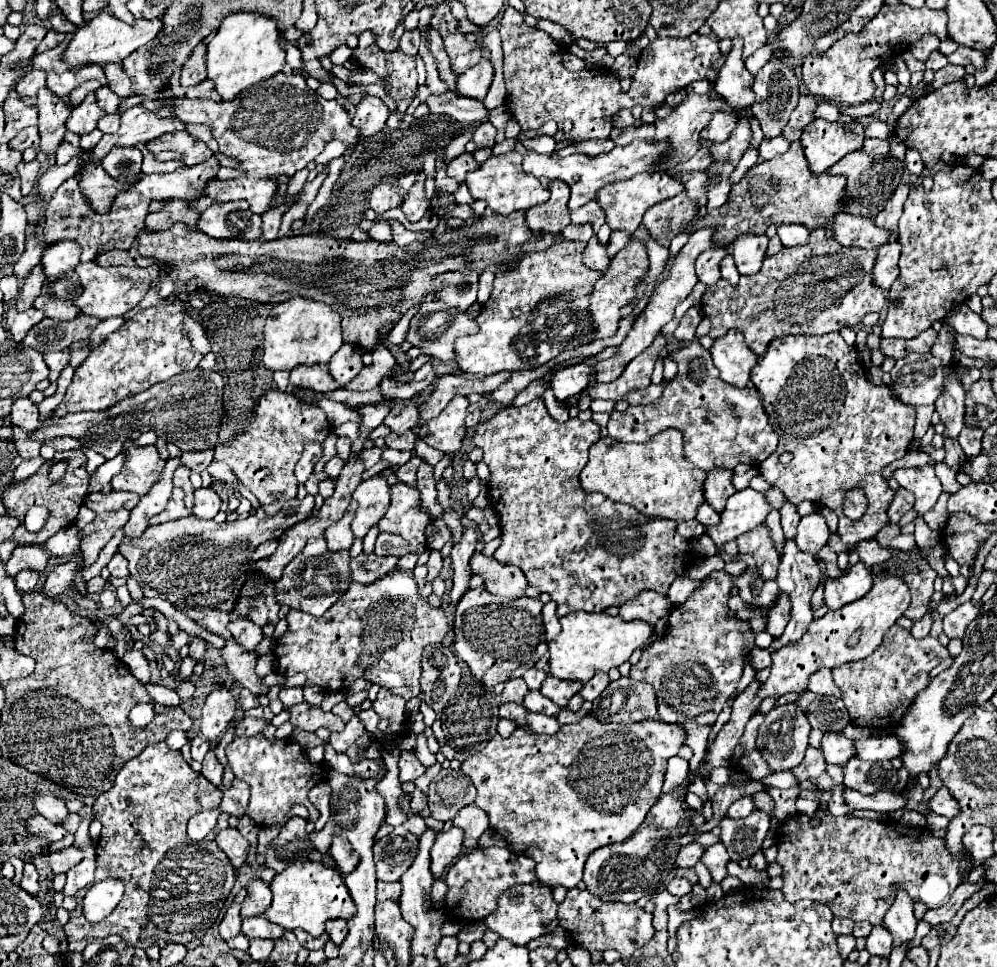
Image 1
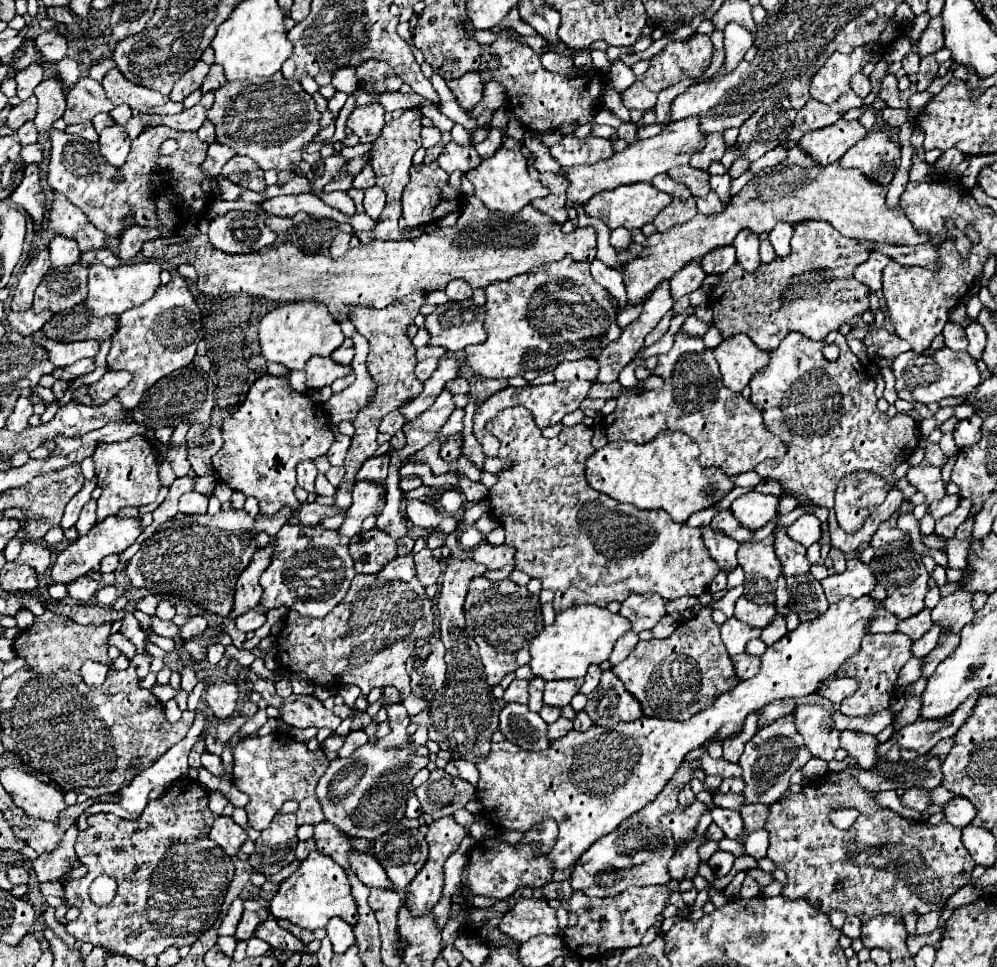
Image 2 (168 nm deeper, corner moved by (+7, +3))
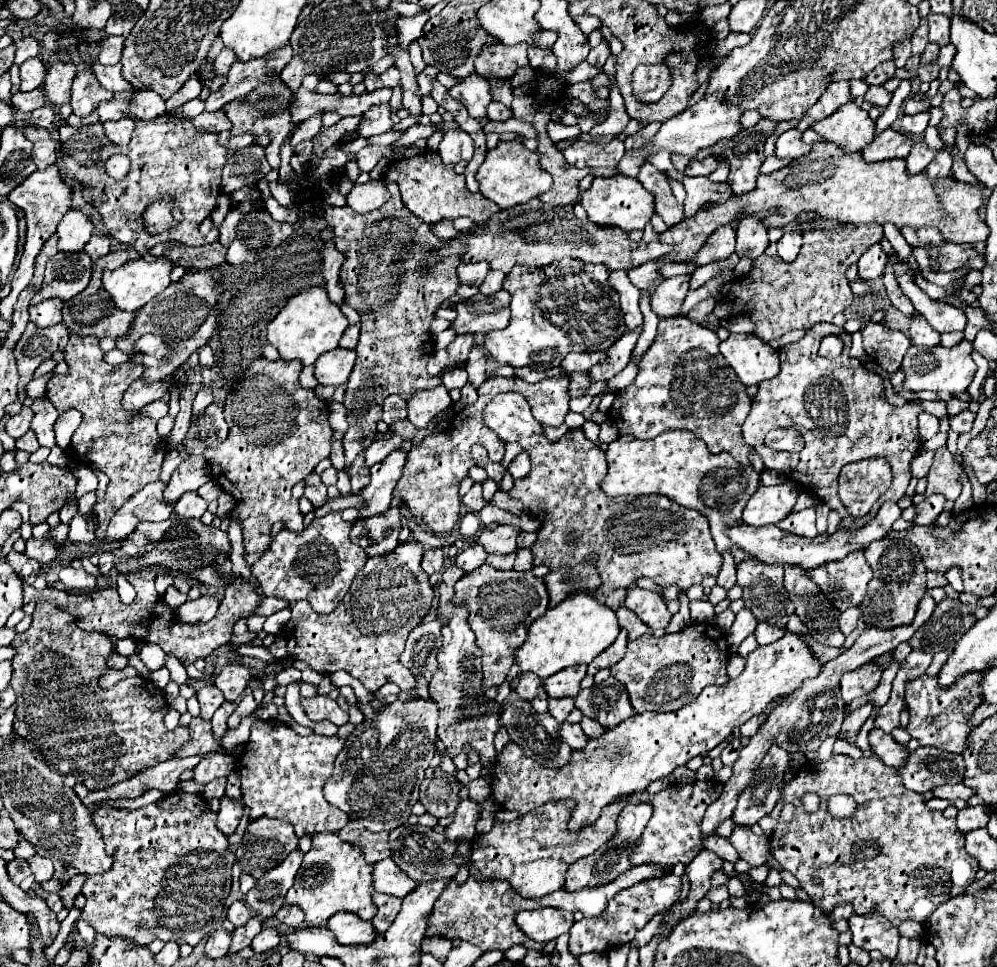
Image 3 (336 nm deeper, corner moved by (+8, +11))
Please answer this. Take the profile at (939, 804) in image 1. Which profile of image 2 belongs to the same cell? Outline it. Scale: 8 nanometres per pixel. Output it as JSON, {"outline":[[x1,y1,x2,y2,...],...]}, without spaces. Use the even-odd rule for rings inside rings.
{"outline":[[955,796,951,802,947,802,943,806,943,814,945,814,945,820,957,828,963,828,967,824,971,824,973,816,975,816,975,806,961,798,961,796]]}

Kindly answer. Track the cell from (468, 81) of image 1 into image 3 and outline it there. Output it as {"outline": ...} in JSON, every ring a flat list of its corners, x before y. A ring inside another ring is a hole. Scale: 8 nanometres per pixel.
{"outline":[[472,74,472,76,464,78,462,84,454,86,450,90,450,96,454,100,462,102,468,108,468,114,472,118,478,118,478,120,486,116,486,106,492,100,490,84,482,76,478,76,478,74]]}

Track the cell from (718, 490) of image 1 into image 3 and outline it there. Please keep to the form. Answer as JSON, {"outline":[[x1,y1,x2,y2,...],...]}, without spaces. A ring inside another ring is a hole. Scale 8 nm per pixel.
{"outline":[[884,502,880,506,876,518,870,520,868,524,864,524,862,528,838,528,834,534,820,534,814,540,802,538,802,536,790,536,784,530,780,530,778,526,752,528,748,524,728,528,728,536,730,536,730,540,734,540,734,544,740,544,740,548,752,552,752,556,756,556,758,560,764,560,766,564,782,564,782,566,788,564,788,566,800,566,800,568,808,570,808,568,816,568,826,562,832,562,832,560,844,560,844,556,848,556,850,552,866,550,870,546,870,542,882,540,886,536,886,532,892,528,894,520,898,520,900,516,902,516,902,508,896,502]]}

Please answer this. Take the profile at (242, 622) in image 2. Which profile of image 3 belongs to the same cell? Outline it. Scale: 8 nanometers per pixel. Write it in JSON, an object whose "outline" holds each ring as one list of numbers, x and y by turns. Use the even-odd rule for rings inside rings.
{"outline":[[264,598,264,602,254,610,254,614,264,614,264,616,270,616,278,610,284,610,288,608,288,600,282,600,282,598]]}

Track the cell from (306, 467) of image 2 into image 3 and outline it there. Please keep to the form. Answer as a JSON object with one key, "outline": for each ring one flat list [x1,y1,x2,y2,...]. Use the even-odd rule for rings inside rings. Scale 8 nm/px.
{"outline":[[310,474,306,478,306,492,304,492,304,496,314,504,314,510,326,504,326,500,328,500,326,486,322,484,322,480,320,480,318,474]]}

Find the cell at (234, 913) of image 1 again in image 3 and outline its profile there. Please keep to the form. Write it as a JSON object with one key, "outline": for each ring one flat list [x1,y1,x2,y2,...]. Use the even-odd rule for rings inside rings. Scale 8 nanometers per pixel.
{"outline":[[240,900,240,902,234,902,230,908,228,908,228,916,226,916,236,928,240,928,240,924,246,924,252,914,250,914,250,908]]}

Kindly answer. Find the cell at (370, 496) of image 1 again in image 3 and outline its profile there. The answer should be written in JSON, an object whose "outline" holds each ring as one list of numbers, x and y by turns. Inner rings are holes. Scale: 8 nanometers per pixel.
{"outline":[[394,434,390,440,374,440,372,446,364,452,364,456,366,456,366,464,372,466,372,464,376,464,376,462,382,462,392,450,400,448,402,442,404,442,404,438,398,436,398,434]]}

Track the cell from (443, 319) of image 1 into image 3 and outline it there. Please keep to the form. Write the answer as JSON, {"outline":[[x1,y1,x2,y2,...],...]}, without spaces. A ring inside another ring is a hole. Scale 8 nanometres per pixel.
{"outline":[[506,290,496,292,494,296,486,296,484,300,472,304,462,302,456,304,458,318,452,324,458,334,474,334,476,338,492,332,502,330,510,324,510,294]]}

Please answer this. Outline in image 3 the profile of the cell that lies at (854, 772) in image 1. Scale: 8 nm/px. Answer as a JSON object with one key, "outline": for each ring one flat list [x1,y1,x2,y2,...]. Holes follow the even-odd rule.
{"outline":[[924,746,914,750,908,764,898,772,906,788,924,794,942,784,960,784,964,780,964,770,966,764,960,754]]}

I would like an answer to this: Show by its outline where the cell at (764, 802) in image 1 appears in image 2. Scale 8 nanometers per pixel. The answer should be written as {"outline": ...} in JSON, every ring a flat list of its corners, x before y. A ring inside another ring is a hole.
{"outline":[[719,792,713,796,713,803,717,807,740,810,744,806,744,796,742,793,723,794]]}

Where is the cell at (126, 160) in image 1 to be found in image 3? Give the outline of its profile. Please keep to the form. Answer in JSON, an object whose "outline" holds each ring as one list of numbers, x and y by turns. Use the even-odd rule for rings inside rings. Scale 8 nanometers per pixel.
{"outline":[[124,118,124,120,118,120,118,122,104,122,104,130,106,130,106,136,118,144,118,146,128,146,130,138,132,138,132,130,134,130,134,120,130,118]]}

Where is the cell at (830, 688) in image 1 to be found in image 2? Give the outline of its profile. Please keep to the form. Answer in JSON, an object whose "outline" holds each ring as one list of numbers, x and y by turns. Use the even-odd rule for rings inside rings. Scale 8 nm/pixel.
{"outline":[[833,678,829,684,821,684,819,686,819,696,831,700,833,704,841,704,843,696,851,696,857,690,857,682,853,678]]}

